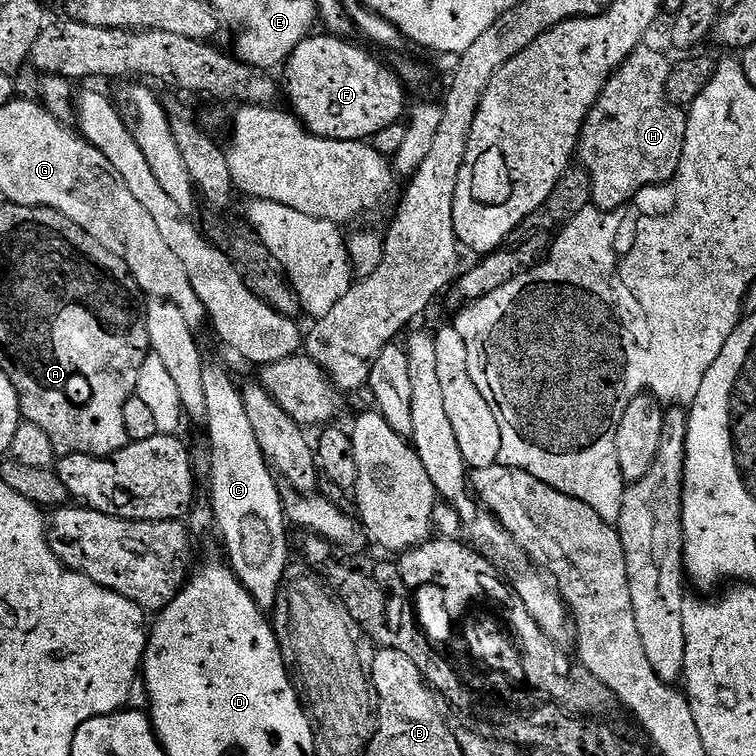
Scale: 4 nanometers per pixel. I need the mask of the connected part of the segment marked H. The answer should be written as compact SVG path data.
M648 47L635 48L613 72L580 127L578 160L592 179L592 204L603 212L613 212L628 204L643 188L673 180L682 158L688 117L683 107L668 102L666 82L670 78L670 60L658 49Z

